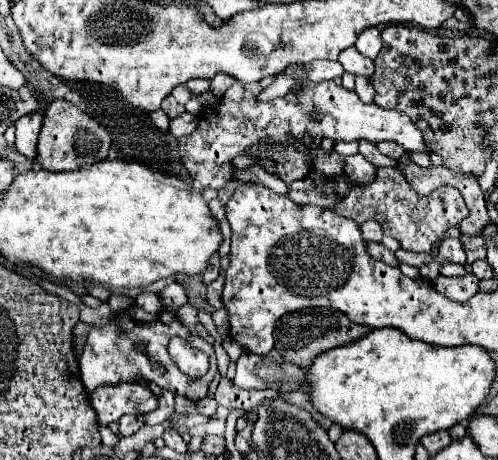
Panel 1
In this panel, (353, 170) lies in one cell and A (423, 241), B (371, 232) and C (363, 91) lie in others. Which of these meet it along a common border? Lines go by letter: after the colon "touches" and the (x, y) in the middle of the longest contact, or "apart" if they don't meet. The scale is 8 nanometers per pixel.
A: touches (374, 177)
B: apart
C: apart

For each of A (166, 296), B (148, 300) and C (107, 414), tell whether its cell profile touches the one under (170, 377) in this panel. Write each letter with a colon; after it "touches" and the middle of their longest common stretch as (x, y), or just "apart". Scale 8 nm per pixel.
A: touches (168, 311)
B: touches (145, 310)
C: touches (117, 384)

